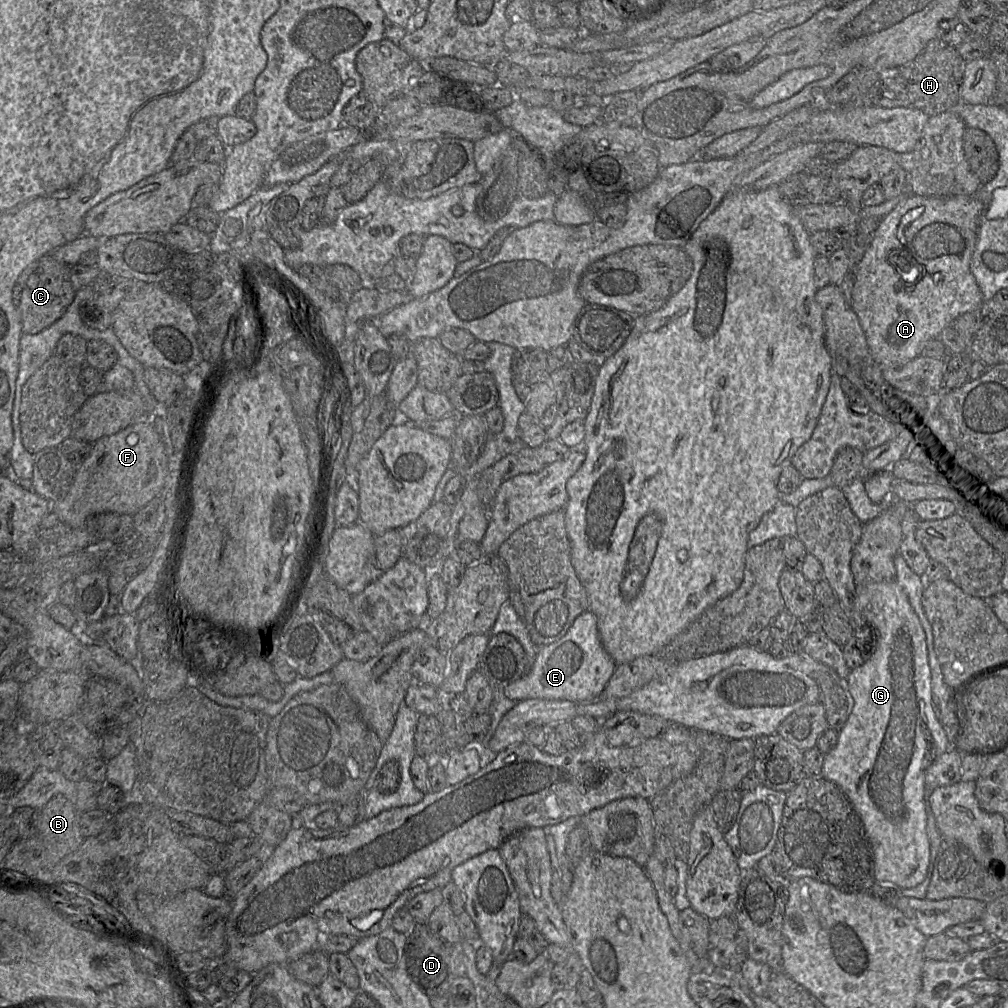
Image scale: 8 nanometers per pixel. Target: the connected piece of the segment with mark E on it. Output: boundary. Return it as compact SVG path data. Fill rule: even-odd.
M589 609L575 619L561 639L539 647L532 669L501 692L515 701L539 698L591 702L602 694L616 666L602 645L596 616Z

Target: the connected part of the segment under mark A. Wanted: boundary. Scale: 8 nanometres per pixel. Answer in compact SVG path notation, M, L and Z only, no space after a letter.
M909 194L903 197L899 204L887 216L881 219L871 245L865 252L862 260L855 265L857 279L853 294L851 295L851 307L858 316L873 358L882 367L898 368L915 357L922 355L926 343L931 339L938 338L941 331L953 320L967 312L979 310L983 302L983 294L976 278L971 272L970 263L978 238L982 209L983 204L976 195L925 197Z

